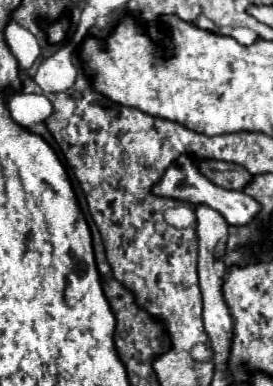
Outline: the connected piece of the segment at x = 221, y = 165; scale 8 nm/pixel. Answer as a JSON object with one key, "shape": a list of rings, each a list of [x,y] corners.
{"shape":[[[199,161],[201,173],[207,175],[215,185],[223,189],[245,189],[253,175],[235,163],[225,163],[225,161]]]}

